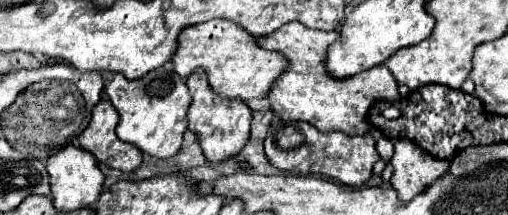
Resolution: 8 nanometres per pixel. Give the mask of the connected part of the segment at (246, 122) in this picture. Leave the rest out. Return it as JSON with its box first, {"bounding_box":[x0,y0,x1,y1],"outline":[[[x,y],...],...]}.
{"bounding_box":[187,70,251,162],"outline":[[[197,70],[195,74],[189,76],[187,80],[187,88],[191,92],[191,108],[187,112],[187,128],[197,136],[203,154],[207,156],[209,162],[223,162],[227,158],[237,156],[243,146],[249,140],[249,130],[251,130],[251,110],[245,106],[243,100],[233,100],[233,98],[221,98],[215,96],[213,90],[209,90],[207,86],[207,78],[203,70]]]}

